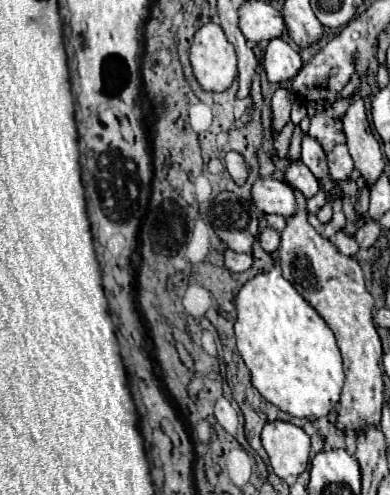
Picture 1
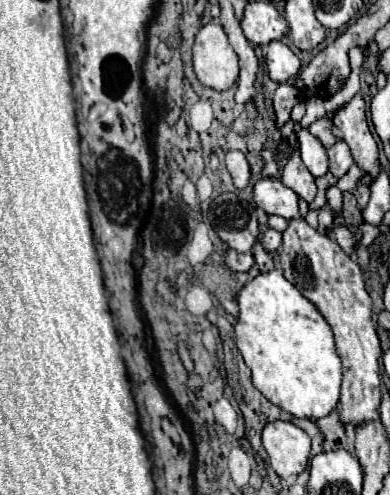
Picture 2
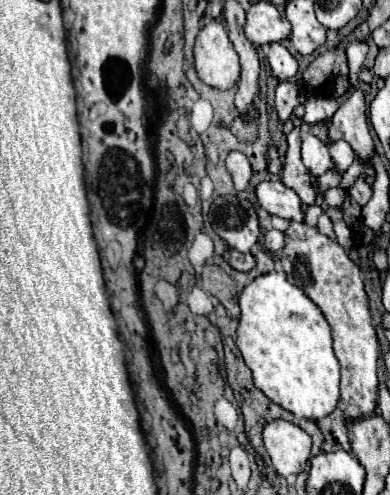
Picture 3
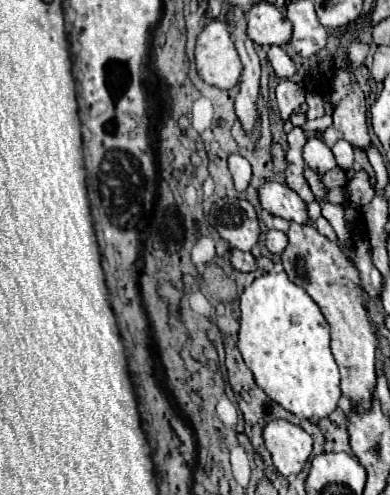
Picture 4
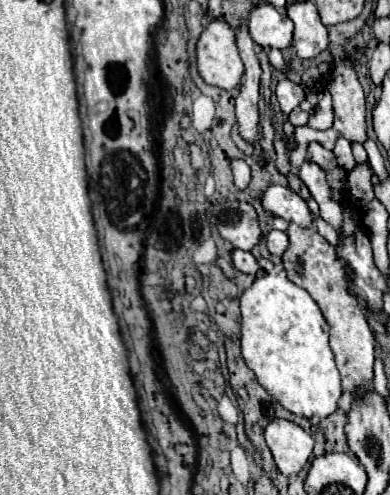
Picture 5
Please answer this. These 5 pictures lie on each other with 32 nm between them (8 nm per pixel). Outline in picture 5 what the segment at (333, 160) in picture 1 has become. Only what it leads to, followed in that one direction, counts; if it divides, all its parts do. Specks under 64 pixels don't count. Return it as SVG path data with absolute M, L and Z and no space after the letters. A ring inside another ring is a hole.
M338 136L336 146L334 146L334 154L336 154L338 166L342 166L346 172L350 172L356 166L356 160L354 160L352 148L350 148L350 142L344 136Z

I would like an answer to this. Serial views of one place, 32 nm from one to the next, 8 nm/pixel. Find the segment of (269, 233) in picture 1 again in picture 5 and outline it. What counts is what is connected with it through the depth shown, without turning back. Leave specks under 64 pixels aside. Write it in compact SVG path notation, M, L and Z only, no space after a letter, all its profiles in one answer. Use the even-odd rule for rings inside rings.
M272 230L272 232L266 236L266 246L268 246L268 252L270 252L270 254L282 256L282 254L288 250L288 236L286 236L286 232Z

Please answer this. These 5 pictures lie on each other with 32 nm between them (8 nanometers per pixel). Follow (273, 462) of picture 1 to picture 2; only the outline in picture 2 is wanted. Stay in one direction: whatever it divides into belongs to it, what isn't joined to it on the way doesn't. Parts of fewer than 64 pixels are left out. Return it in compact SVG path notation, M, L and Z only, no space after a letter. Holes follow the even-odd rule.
M268 422L262 432L262 444L270 456L270 466L280 478L300 474L308 464L310 436L292 422Z

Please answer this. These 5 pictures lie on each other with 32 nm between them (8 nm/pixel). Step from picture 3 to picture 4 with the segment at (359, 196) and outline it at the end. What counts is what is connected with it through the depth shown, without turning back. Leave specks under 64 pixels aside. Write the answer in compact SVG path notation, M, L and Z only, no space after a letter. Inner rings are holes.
M358 170L350 182L346 184L346 194L350 202L356 202L358 206L368 204L374 198L374 188L370 184L370 176L366 170Z

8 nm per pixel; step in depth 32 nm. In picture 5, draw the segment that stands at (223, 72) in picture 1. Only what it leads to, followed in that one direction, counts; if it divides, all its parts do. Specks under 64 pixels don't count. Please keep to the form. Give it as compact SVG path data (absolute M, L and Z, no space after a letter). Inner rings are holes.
M214 20L200 34L196 46L198 72L210 86L234 90L240 86L244 64L236 46L236 32L224 20Z

